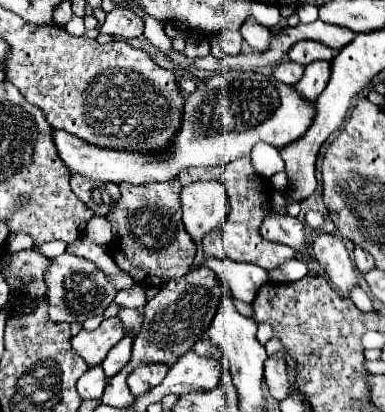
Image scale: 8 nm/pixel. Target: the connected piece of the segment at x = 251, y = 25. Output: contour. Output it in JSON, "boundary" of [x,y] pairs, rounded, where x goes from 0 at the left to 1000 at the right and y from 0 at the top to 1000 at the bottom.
{"boundary":[[[655,39],[639,44],[639,53],[623,63],[623,83],[629,92],[644,102],[644,112],[665,126],[686,126],[696,121],[696,107],[701,107],[701,73],[681,58],[670,58]]]}

